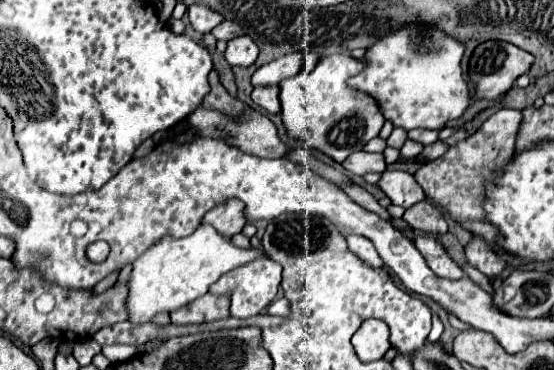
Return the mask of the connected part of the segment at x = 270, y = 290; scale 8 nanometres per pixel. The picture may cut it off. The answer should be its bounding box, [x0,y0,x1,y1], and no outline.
[210,259,280,317]

